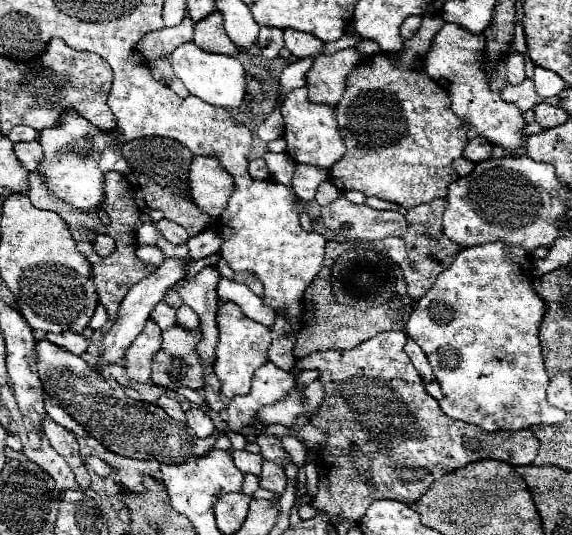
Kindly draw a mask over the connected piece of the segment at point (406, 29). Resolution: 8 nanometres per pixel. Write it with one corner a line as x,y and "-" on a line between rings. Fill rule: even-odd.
411,16
411,18
407,18
407,20
403,22
403,26
401,26
401,36
403,36
405,40
411,38
411,36
421,28
421,22
423,22
421,16

